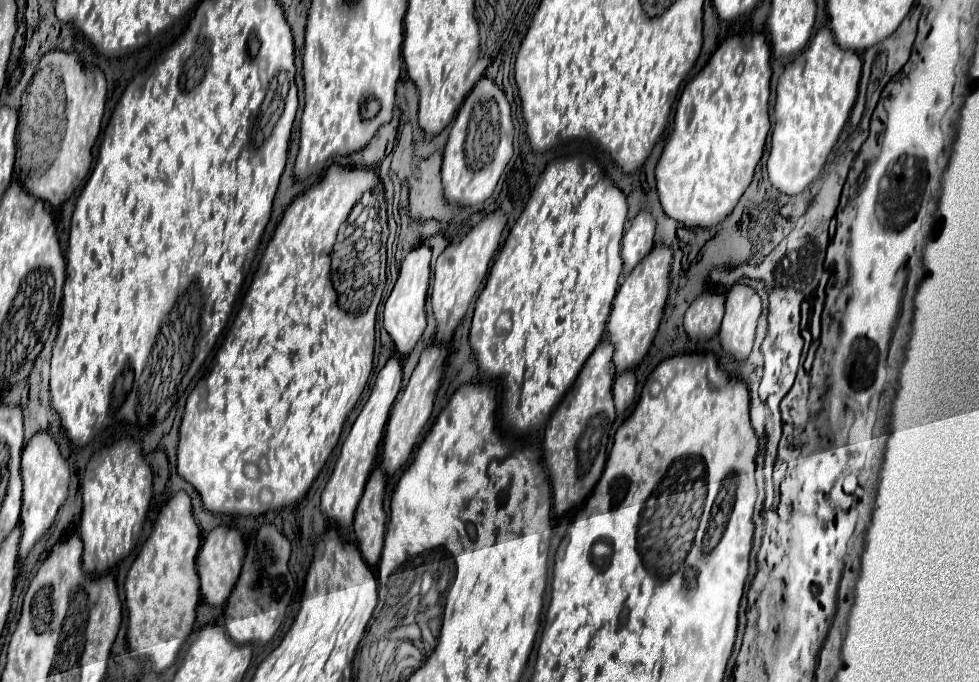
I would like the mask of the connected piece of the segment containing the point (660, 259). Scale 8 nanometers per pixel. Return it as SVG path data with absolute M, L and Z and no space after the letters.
M654 246L650 250L650 254L630 272L630 276L626 276L624 284L620 286L614 304L612 304L612 312L608 318L608 332L610 332L610 340L616 348L614 352L614 368L616 374L628 370L630 366L636 366L648 352L662 312L664 312L664 304L668 298L668 274L670 274L670 262L672 262L672 250L668 246Z

